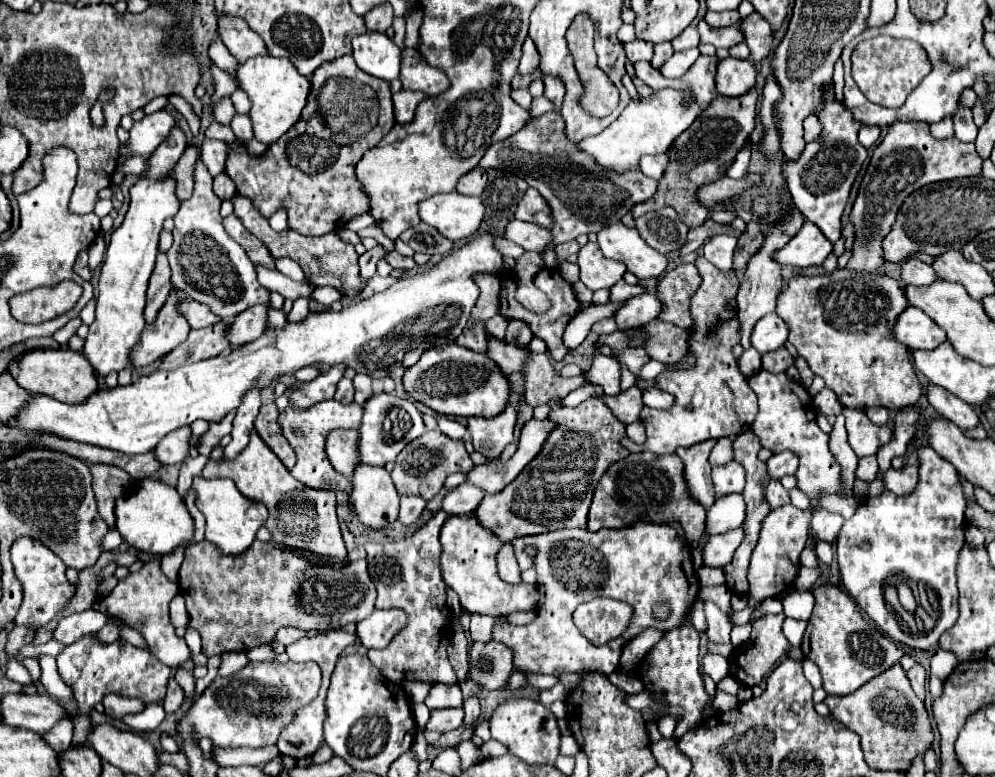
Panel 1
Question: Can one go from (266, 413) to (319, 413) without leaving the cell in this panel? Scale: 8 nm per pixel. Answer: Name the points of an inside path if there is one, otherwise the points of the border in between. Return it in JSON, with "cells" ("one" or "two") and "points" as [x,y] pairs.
{"cells":"two","points":[[280,415],[277,423],[281,433],[289,441],[297,454],[297,464],[290,470]]}

